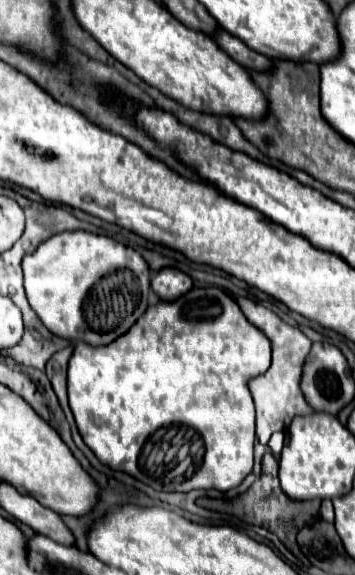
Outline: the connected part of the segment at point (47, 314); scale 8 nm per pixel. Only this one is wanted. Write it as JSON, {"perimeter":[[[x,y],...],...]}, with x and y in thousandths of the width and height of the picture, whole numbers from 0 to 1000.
{"perimeter":[[[237,400],[169,403],[68,445],[68,501],[90,539],[141,577],[203,595],[293,602],[366,574],[406,546],[423,511],[411,452],[304,410]]]}

